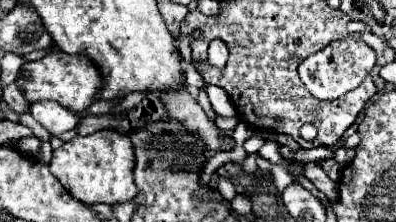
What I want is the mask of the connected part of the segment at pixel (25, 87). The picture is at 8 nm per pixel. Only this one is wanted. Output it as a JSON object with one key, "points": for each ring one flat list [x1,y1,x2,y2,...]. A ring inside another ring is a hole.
{"points":[[51,52,41,60,25,62,21,66,21,74,17,76,17,86,31,104,39,100,53,100,73,114,83,114,99,98,99,92,103,88,103,78,95,62,89,60,87,56]]}

